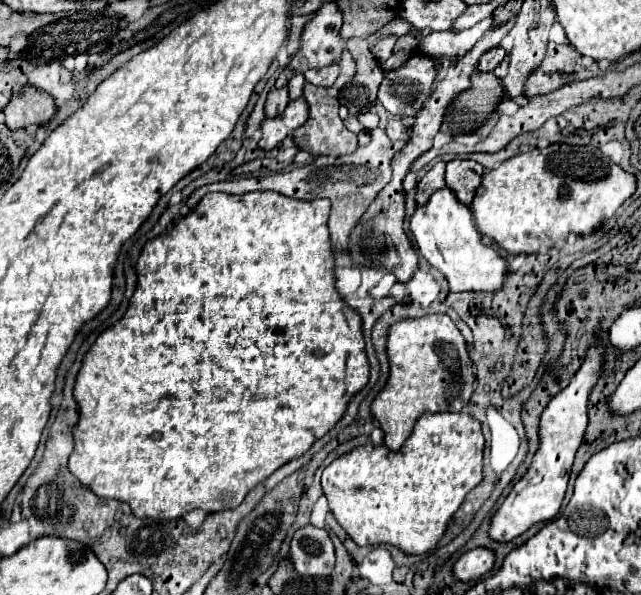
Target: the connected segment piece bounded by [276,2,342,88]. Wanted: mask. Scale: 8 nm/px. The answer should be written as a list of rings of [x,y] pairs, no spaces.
[[[326,2],[316,12],[316,16],[306,24],[300,40],[300,48],[294,54],[292,62],[282,70],[276,80],[276,88],[282,88],[290,82],[292,76],[304,74],[308,68],[324,68],[336,62],[342,54],[340,48],[340,26],[342,14],[338,12],[336,2]]]

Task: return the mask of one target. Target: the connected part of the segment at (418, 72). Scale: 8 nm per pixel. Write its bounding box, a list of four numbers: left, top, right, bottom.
[378,52,436,116]

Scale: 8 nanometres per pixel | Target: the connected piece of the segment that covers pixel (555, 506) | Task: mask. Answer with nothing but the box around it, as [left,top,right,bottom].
[488,346,604,542]

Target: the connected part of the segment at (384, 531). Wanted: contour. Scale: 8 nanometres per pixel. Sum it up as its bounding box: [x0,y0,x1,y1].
[322,414,484,554]

